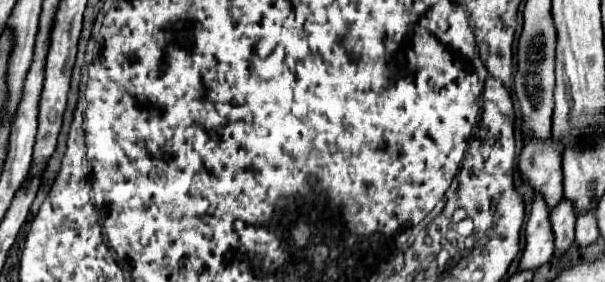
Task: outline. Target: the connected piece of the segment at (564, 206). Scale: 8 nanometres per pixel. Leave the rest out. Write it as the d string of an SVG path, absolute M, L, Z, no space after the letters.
M562 200L554 210L552 210L552 232L556 234L556 250L554 254L564 254L572 240L574 240L574 222L576 222L576 212L570 202Z

